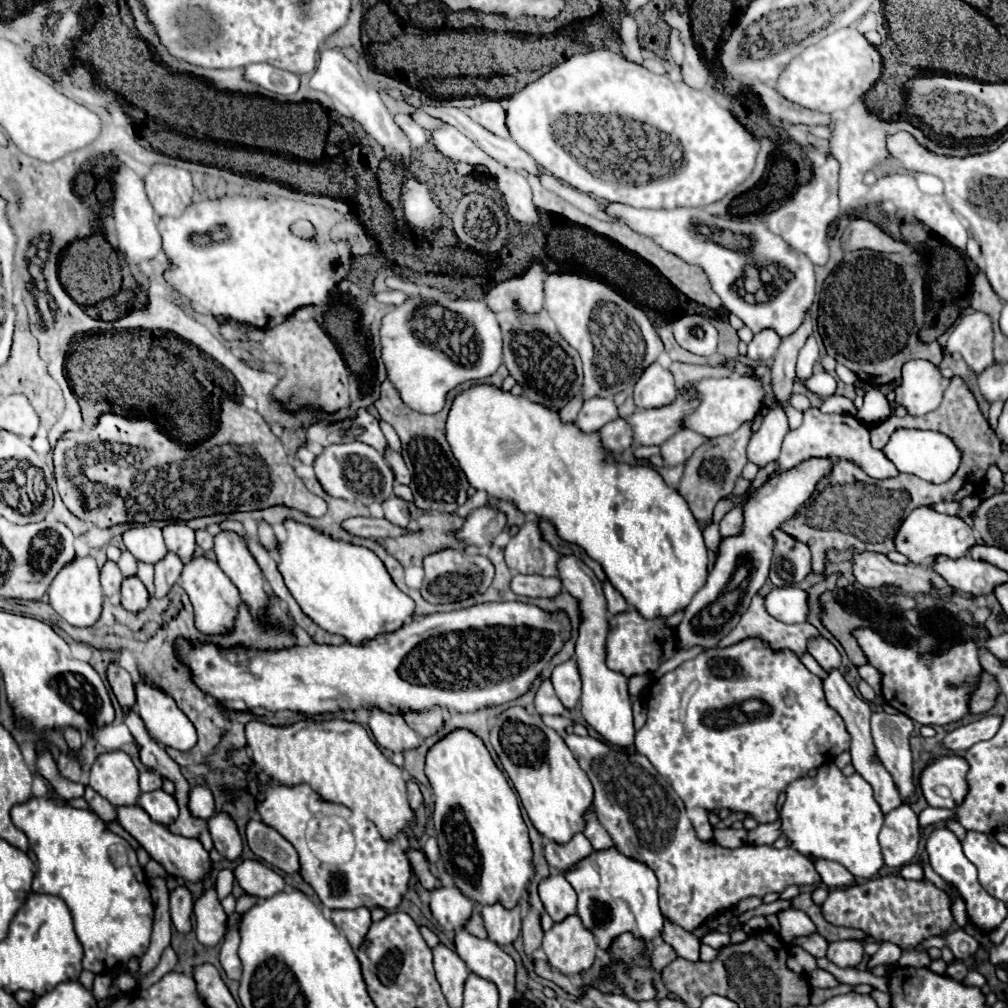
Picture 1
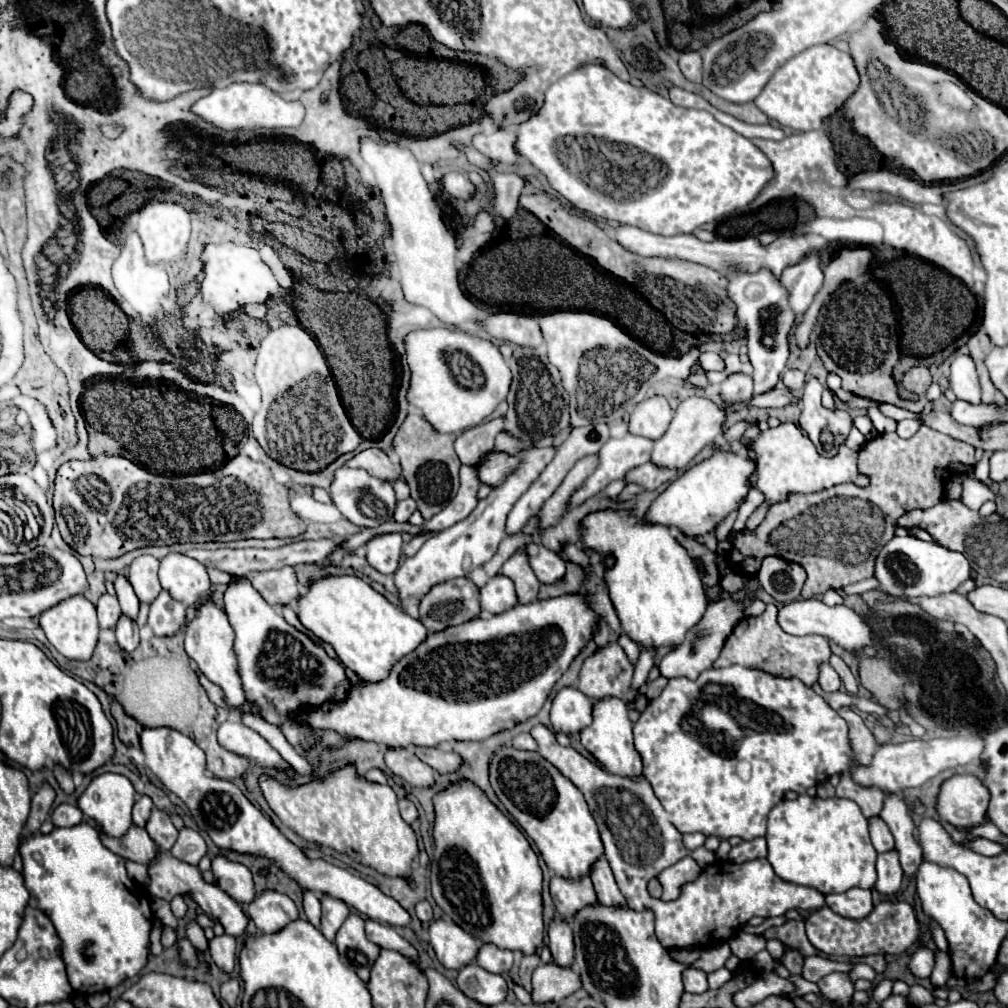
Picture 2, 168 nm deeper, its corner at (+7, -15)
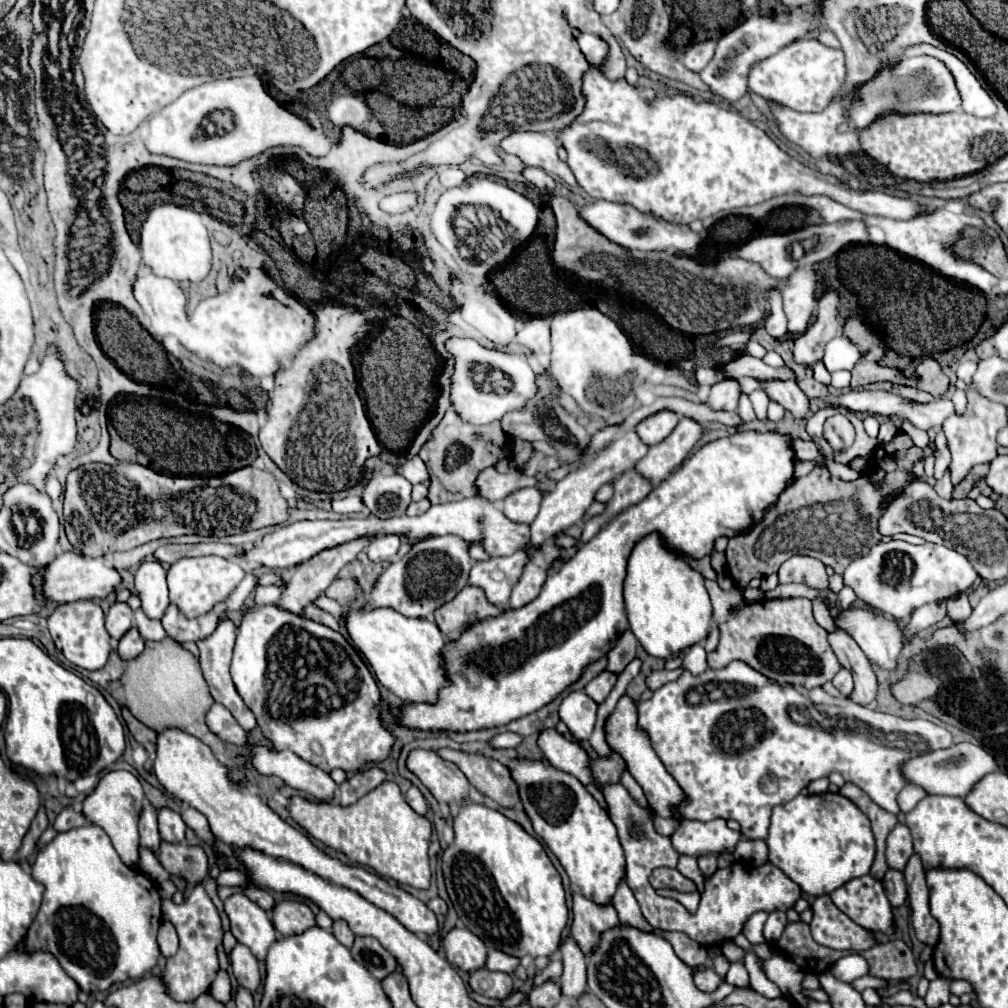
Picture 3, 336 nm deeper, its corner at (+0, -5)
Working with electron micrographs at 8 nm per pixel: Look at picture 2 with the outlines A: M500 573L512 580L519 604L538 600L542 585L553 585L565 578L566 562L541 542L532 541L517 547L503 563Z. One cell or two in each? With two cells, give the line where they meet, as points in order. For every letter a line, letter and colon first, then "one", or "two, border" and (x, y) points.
A: two, border (527, 544), (524, 549), (526, 558), (529, 561), (533, 574), (542, 584)

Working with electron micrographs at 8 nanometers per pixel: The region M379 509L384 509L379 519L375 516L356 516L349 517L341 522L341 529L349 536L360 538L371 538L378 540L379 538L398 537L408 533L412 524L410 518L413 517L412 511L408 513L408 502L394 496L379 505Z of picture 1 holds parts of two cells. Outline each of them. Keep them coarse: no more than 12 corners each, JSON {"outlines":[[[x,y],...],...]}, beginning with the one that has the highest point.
{"outlines":[[[394,496],[379,505],[397,528],[410,528],[408,502]],[[382,515],[349,517],[341,529],[360,538],[398,537],[410,528],[397,528]]]}

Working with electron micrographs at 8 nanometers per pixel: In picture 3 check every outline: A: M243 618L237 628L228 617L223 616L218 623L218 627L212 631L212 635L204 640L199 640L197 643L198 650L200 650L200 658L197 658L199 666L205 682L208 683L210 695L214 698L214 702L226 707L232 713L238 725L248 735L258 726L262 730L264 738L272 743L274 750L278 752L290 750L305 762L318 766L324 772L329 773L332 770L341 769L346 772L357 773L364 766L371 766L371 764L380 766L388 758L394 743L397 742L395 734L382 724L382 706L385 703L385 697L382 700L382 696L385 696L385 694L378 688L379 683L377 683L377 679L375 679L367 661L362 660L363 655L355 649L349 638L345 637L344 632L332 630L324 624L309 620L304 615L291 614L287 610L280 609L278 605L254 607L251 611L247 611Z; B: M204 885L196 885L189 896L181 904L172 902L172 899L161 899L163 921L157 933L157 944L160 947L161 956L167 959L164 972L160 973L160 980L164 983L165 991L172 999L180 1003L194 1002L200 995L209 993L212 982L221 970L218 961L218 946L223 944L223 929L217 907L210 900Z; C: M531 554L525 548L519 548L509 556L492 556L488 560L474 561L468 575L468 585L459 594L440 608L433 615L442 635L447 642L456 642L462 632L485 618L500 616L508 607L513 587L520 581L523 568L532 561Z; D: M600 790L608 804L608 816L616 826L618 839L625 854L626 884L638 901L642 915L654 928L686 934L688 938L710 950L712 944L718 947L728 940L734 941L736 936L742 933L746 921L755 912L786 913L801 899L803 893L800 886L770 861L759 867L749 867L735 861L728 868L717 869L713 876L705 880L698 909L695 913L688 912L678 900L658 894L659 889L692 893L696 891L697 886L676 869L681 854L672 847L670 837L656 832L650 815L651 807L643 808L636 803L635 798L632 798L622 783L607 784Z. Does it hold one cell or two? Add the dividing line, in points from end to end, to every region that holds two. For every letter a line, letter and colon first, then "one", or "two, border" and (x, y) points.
A: two, border (237, 628), (230, 658), (229, 673), (235, 690), (243, 703), (253, 713), (257, 725)
B: two, border (163, 920), (167, 919), (172, 924), (178, 938), (177, 949), (167, 959)
C: two, border (468, 585), (479, 587), (491, 603), (503, 610)
D: two, border (675, 867), (659, 866), (648, 876), (648, 882), (657, 890)

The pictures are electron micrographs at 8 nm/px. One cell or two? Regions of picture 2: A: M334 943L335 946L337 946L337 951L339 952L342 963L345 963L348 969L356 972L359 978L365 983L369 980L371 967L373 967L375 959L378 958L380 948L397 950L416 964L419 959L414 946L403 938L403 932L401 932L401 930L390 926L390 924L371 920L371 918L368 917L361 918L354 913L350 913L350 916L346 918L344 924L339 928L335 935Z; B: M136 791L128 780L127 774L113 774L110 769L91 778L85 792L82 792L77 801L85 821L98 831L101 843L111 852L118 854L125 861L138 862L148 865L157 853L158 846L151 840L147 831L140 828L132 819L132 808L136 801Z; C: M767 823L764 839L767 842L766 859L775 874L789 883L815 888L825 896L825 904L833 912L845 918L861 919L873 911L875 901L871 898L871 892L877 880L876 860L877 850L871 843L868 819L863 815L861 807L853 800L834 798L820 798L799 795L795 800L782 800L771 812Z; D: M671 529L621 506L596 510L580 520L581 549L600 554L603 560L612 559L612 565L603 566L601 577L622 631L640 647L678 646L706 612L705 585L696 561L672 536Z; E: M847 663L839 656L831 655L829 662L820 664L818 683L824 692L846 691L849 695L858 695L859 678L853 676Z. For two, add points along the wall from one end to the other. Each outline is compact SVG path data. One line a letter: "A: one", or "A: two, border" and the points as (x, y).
A: two, border (364, 918), (364, 933), (380, 947)
B: two, border (85, 818), (87, 816), (92, 817), (106, 833), (114, 837), (121, 836), (134, 823)
C: two, border (870, 889), (851, 887), (845, 891), (829, 894)
D: one
E: two, border (829, 662), (840, 679), (842, 689)

